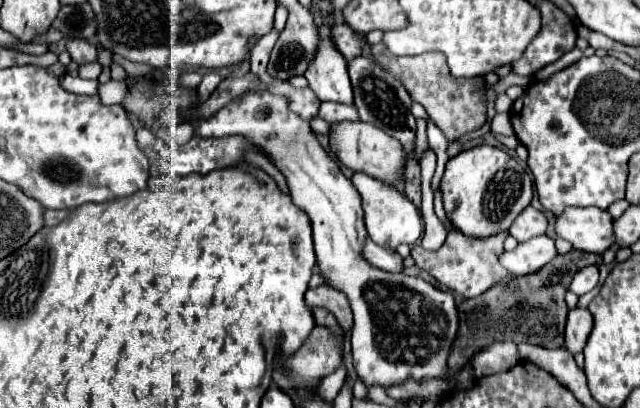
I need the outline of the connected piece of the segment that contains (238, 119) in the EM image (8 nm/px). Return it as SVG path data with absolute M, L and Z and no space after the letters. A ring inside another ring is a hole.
M170 66L170 68L166 68L166 72L168 72L168 76L160 82L154 82L148 92L128 90L126 98L122 100L122 108L126 112L134 114L156 136L166 136L172 130L172 124L180 126L184 122L190 122L194 128L194 134L202 136L202 138L212 138L212 136L214 138L222 138L222 136L250 138L254 142L254 146L258 146L258 150L262 150L274 162L274 166L284 174L284 178L288 182L292 202L310 216L312 230L314 230L316 264L318 264L320 276L324 278L326 286L344 292L348 298L350 310L354 314L354 326L352 326L352 336L350 336L354 370L356 370L358 378L366 384L366 388L372 388L372 386L390 388L390 386L402 384L404 380L410 380L410 378L416 382L442 378L442 374L446 374L446 358L450 354L450 346L454 344L454 338L458 332L458 308L456 308L456 300L454 300L452 292L440 290L440 288L424 282L422 278L410 278L406 274L384 272L384 270L372 266L364 258L362 246L366 244L368 232L364 226L364 212L362 212L360 196L358 196L356 188L352 186L352 182L342 174L340 166L320 146L320 142L316 140L308 122L302 122L302 118L292 114L292 110L286 106L286 98L278 98L276 94L270 94L268 90L262 90L262 94L254 94L254 90L248 90L238 100L228 102L222 110L218 110L214 116L210 116L206 120L204 118L186 118L178 112L188 110L188 108L198 108L200 98L196 94L196 90L182 88L182 84L178 82L178 78L182 76L182 72L178 72L178 66Z

